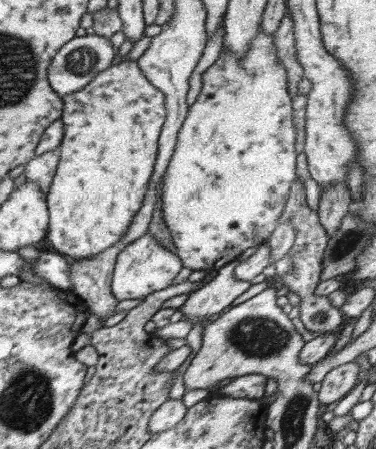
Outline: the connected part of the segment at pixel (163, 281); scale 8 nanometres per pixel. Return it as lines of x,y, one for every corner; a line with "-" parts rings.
148,230
144,237
131,242
119,252
111,280
112,295
118,301
146,299
156,290
170,287
182,267
180,257
164,248

